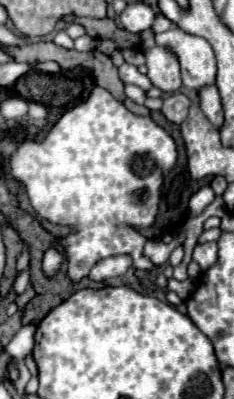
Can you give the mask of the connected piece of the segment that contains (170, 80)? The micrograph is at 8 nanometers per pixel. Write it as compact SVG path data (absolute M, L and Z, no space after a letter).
M154 45L152 49L146 49L144 55L146 55L148 77L154 87L160 87L166 93L174 93L182 87L178 59L176 55L172 55L168 47Z

